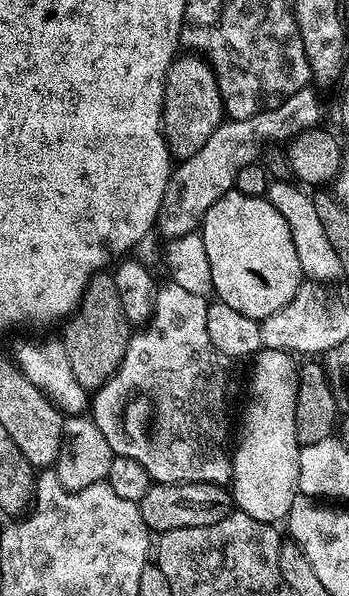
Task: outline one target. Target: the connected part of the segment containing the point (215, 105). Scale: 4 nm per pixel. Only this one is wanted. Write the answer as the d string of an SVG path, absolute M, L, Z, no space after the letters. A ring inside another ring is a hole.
M199 56L173 58L164 81L164 120L162 129L173 159L183 160L194 156L212 133L225 121L226 115L220 89L214 72Z

